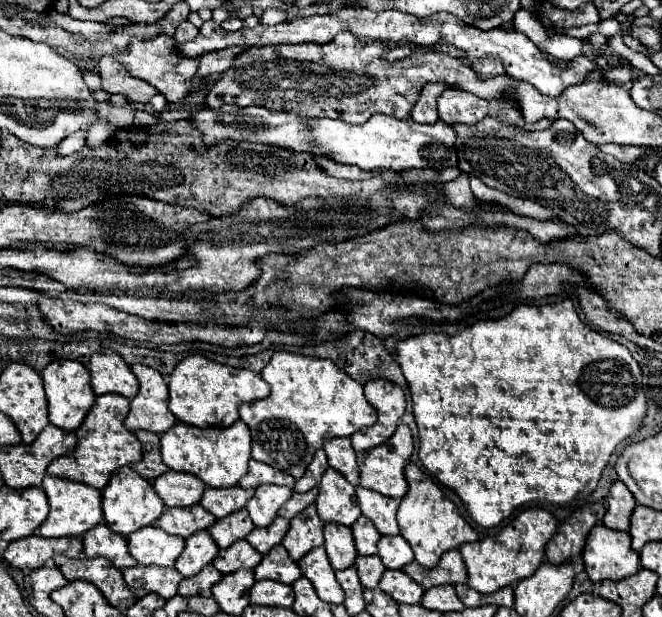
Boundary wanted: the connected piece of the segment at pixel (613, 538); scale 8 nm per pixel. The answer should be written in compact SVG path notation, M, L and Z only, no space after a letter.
M604 525L590 531L582 559L586 573L594 583L604 579L626 579L640 569L640 557L630 547L630 533L608 529Z

